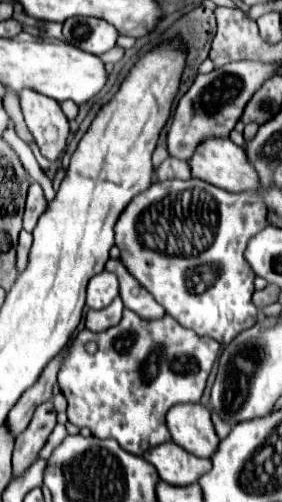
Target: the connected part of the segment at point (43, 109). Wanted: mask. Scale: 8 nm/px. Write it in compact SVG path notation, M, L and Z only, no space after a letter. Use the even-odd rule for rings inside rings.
M22 89L20 107L30 133L40 145L42 155L50 161L58 159L70 131L68 119L62 113L60 105L42 93L36 93L32 89Z

